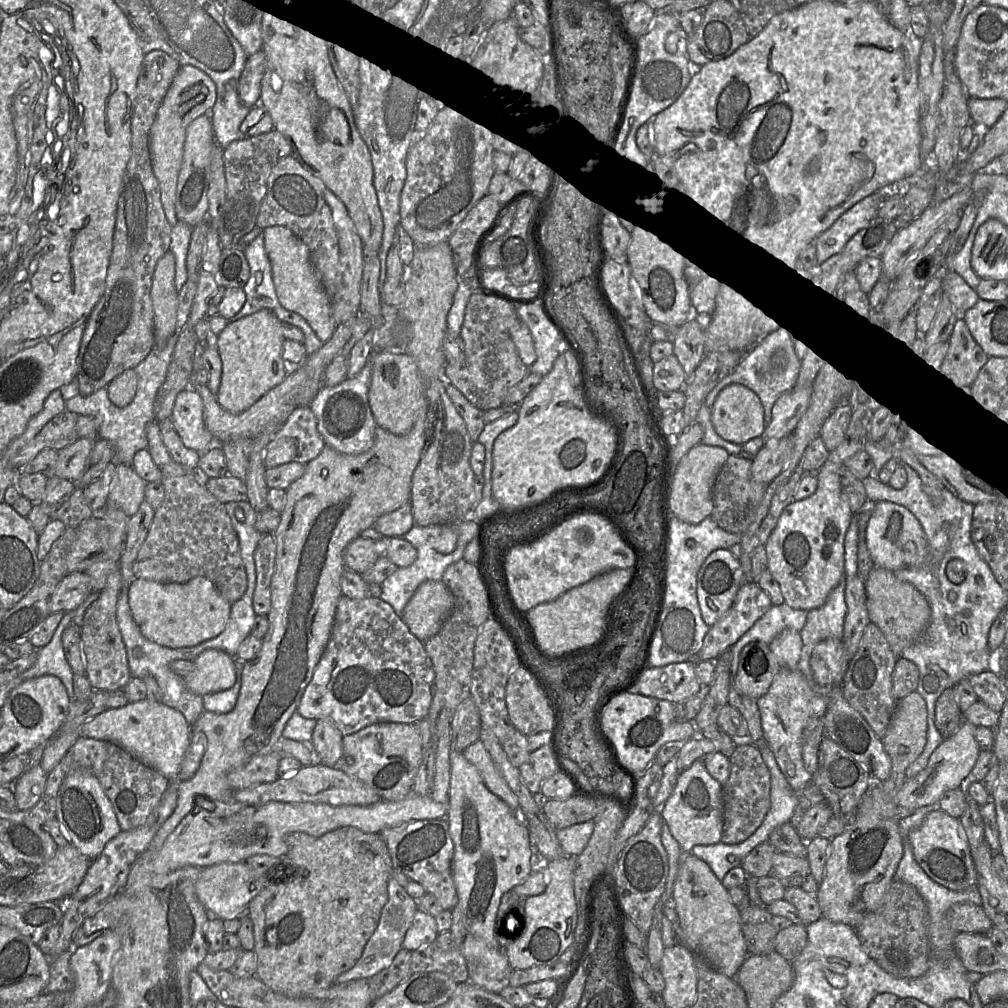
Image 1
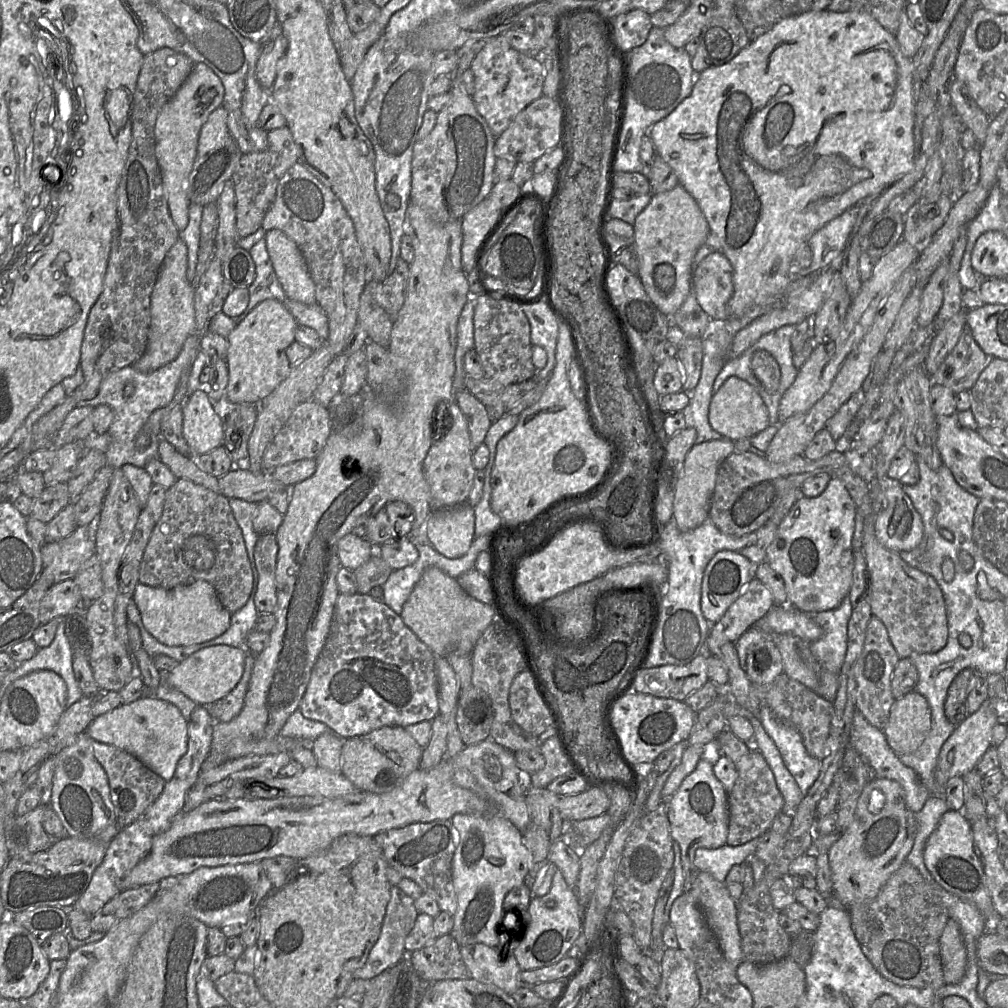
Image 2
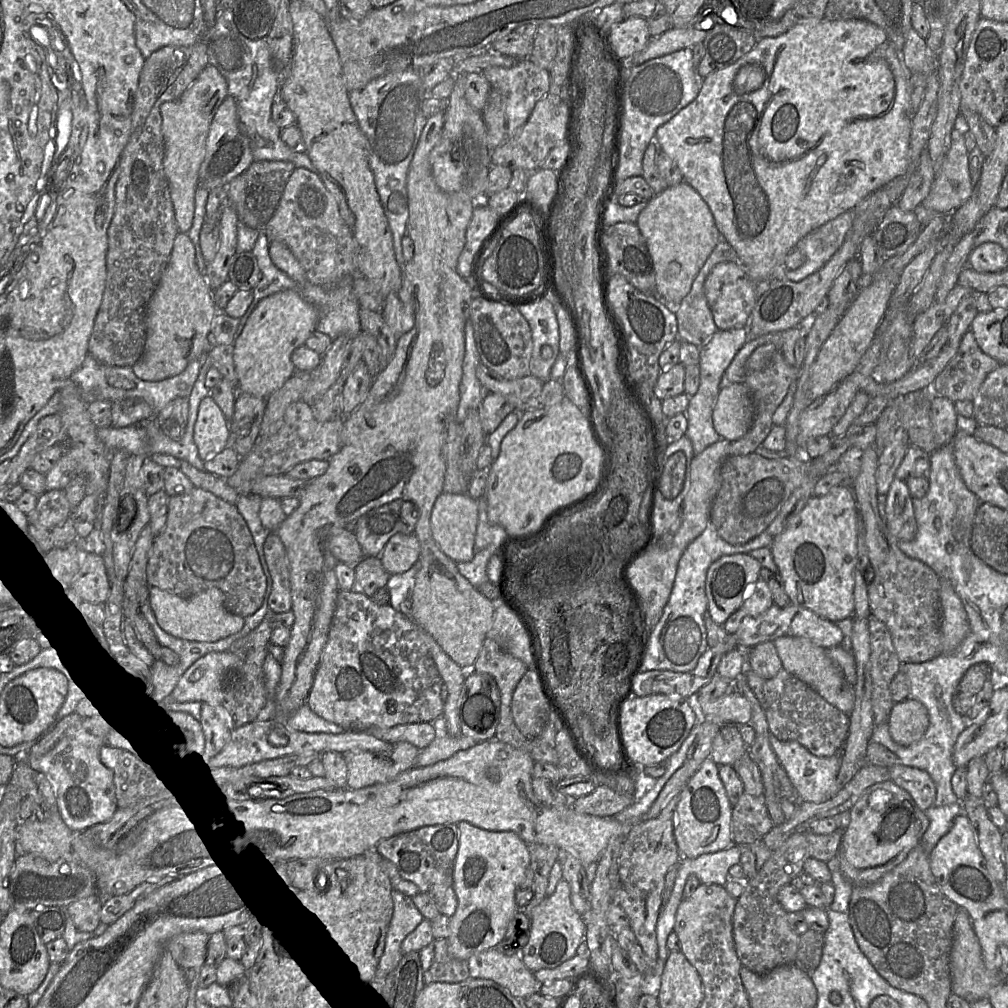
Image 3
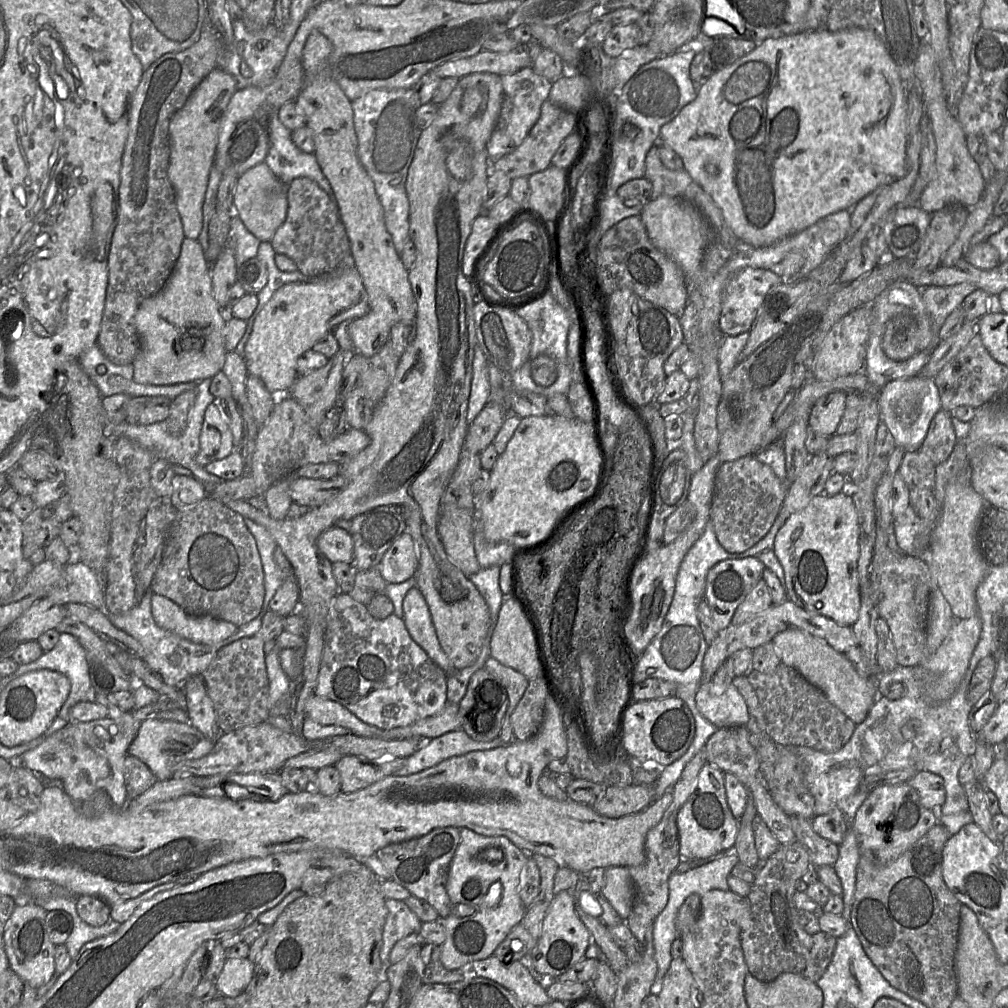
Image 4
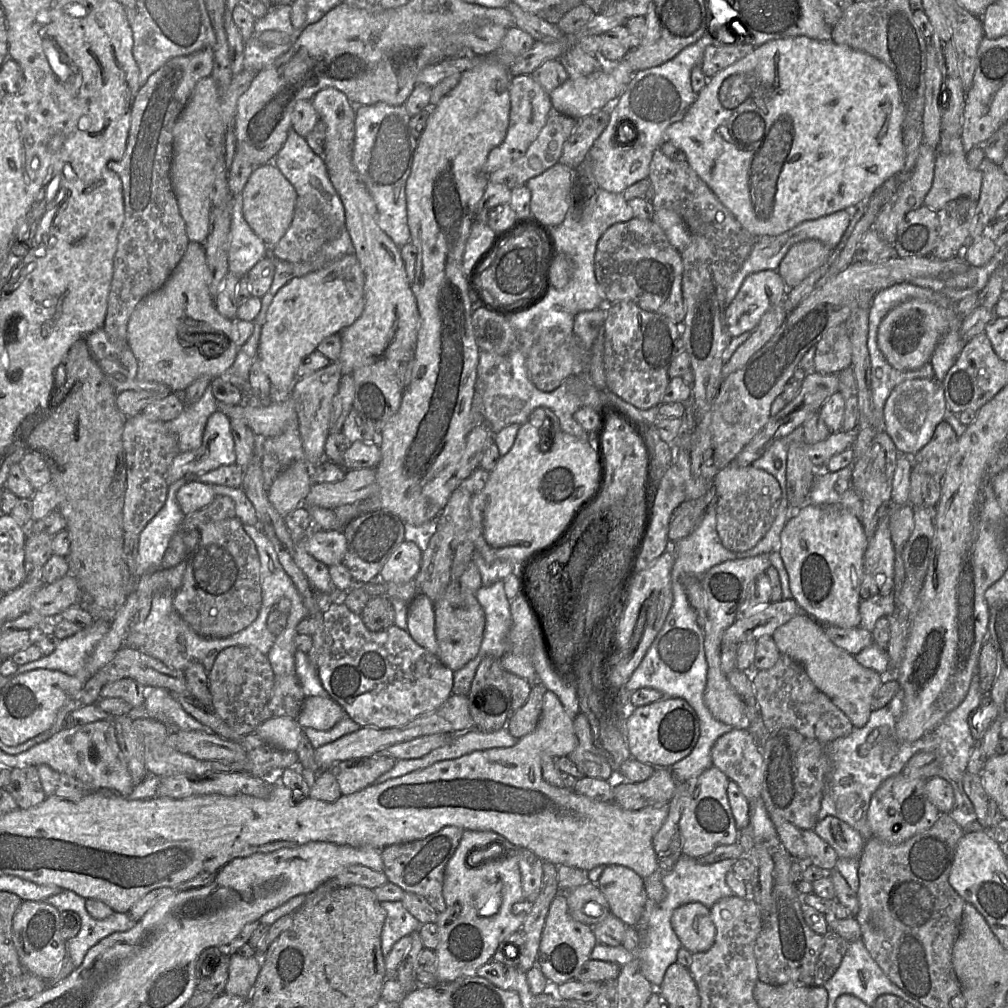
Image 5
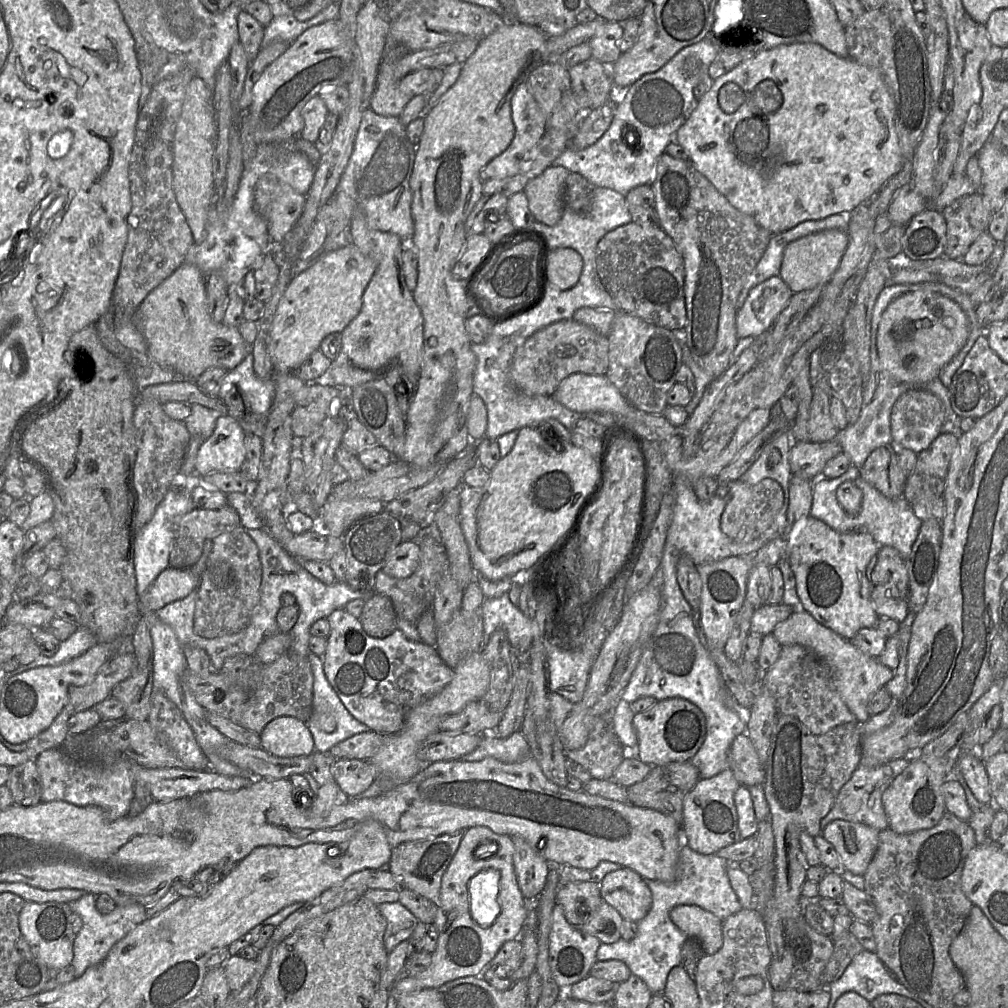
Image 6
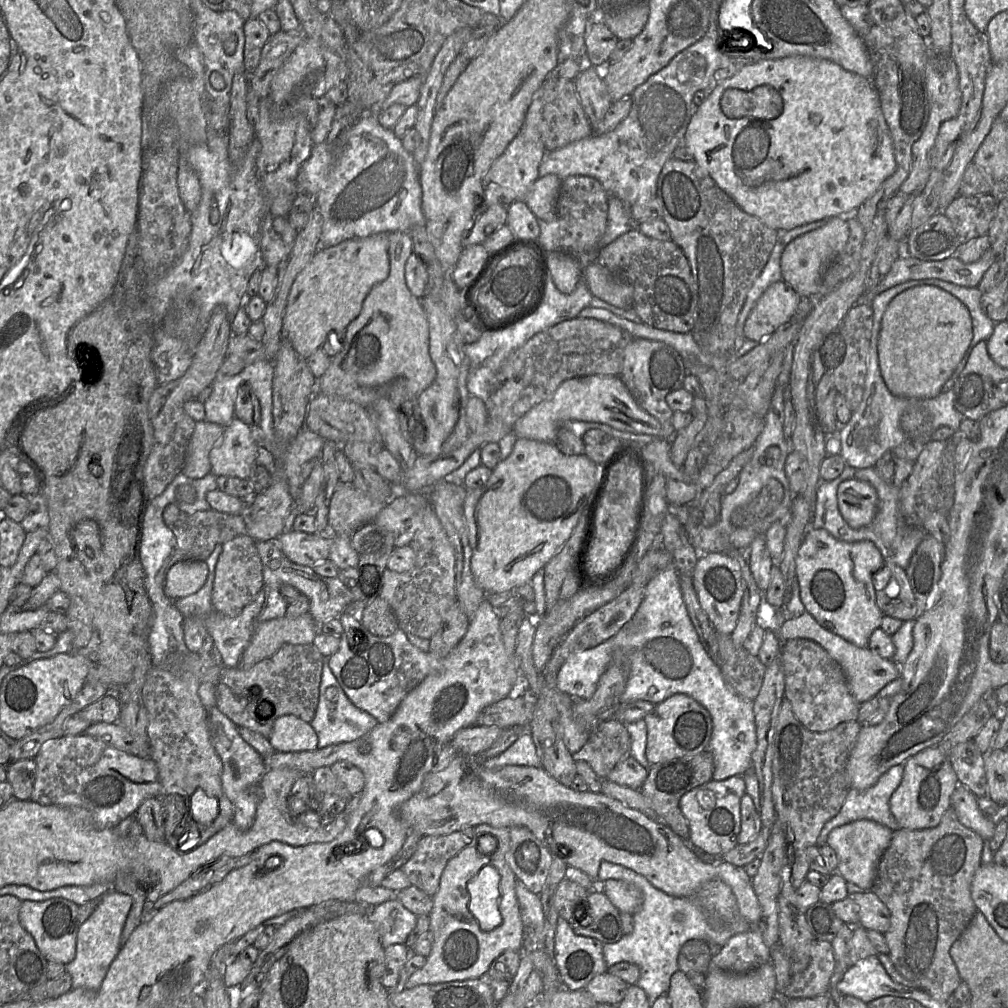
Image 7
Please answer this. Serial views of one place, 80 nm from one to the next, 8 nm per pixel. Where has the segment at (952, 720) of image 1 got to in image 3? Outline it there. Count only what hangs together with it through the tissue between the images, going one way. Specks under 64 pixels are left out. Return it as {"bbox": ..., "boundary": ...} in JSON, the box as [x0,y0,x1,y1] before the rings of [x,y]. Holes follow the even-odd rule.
{"bbox":[952,663,992,715],"boundary":[[[976,663],[969,667],[953,694],[952,703],[958,714],[966,715],[970,707],[975,703],[977,695],[991,677],[992,669],[987,663]]]}

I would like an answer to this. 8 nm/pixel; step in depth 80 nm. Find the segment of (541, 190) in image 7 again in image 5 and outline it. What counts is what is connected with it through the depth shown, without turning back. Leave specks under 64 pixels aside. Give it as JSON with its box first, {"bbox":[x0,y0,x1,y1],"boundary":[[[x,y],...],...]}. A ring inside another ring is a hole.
{"bbox":[526,163,576,227],"boundary":[[[561,163],[541,175],[531,178],[526,186],[531,192],[531,217],[547,227],[563,223],[570,210],[570,189],[576,176],[575,170]]]}

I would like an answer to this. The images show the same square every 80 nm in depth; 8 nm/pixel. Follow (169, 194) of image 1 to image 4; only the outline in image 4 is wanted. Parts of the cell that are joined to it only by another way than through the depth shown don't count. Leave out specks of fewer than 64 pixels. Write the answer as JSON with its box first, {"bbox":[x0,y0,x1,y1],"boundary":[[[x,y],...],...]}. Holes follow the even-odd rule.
{"bbox":[168,67,239,240],"boundary":[[[216,67],[193,90],[184,106],[172,117],[169,124],[170,162],[168,178],[175,192],[176,206],[186,238],[197,240],[203,226],[203,203],[211,169],[215,161],[218,130],[231,97],[239,90],[235,78]]]}

